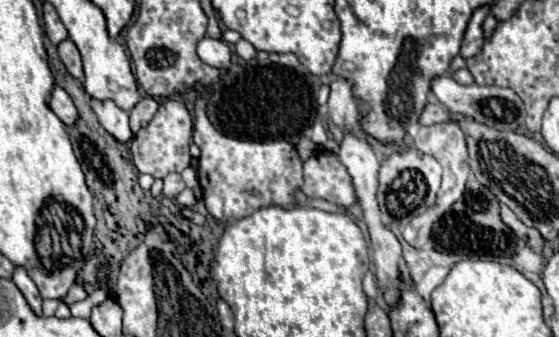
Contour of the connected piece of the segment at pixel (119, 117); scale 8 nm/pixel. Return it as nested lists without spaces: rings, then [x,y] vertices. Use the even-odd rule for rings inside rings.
[[[90,98],[90,106],[96,112],[100,124],[106,132],[110,132],[118,142],[128,142],[132,138],[130,126],[128,126],[128,112],[120,110],[112,100],[94,100]]]

